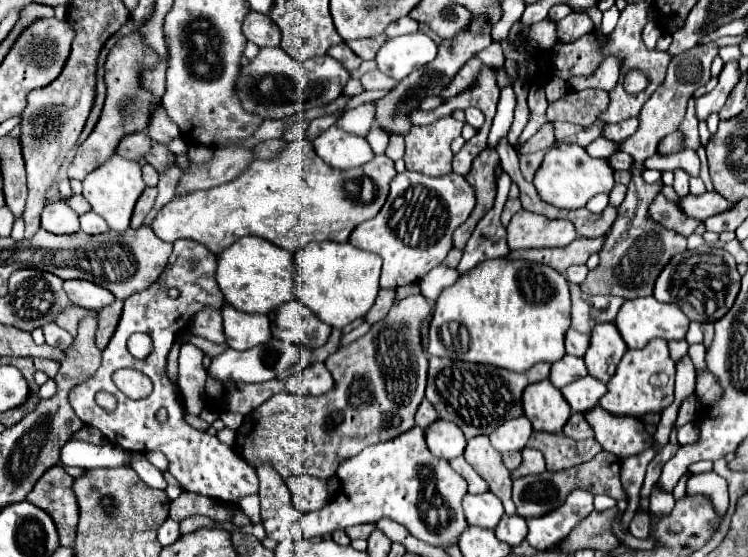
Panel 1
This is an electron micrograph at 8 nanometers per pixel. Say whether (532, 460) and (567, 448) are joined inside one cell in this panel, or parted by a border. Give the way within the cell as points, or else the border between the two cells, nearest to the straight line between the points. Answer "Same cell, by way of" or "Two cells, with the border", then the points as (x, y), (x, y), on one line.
Two cells, with the border (526, 448), (533, 448), (539, 450), (543, 454), (546, 463), (546, 470)

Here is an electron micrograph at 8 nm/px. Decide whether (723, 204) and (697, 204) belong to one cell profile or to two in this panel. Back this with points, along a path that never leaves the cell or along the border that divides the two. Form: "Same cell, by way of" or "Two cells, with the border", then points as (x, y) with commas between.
Same cell, by way of (710, 203)

